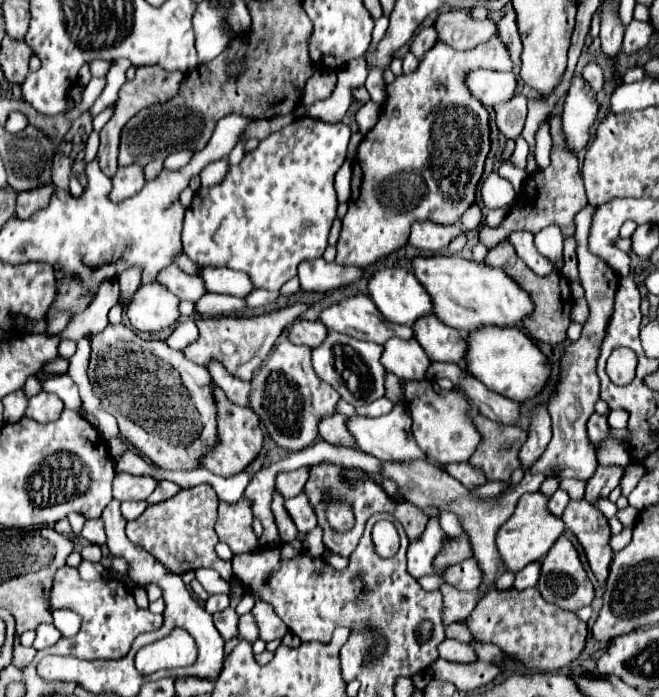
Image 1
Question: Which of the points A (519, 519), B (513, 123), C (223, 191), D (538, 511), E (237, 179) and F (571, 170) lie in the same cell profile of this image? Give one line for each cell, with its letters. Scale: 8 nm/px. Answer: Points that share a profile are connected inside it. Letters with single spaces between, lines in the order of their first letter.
A D
B
C E
F

